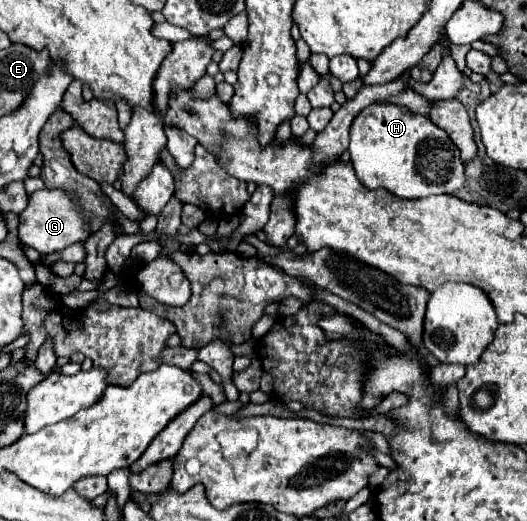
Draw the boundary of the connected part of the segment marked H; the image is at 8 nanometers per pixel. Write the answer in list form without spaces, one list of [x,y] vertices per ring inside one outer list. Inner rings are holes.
[[[374,104],[356,116],[350,132],[350,162],[366,188],[384,188],[408,200],[430,194],[454,194],[466,184],[464,162],[450,136],[430,118],[398,104]]]

